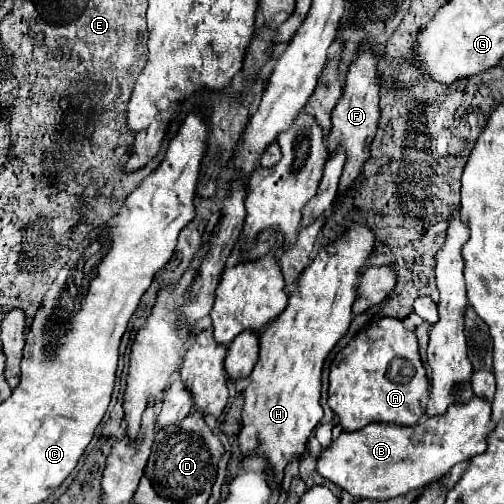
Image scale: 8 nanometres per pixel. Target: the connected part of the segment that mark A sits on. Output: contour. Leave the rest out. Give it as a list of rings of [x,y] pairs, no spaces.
[[[376,318],[370,326],[360,330],[348,344],[342,348],[332,364],[330,364],[330,388],[328,388],[328,404],[338,416],[340,426],[346,432],[354,432],[374,422],[394,424],[394,426],[414,426],[420,416],[426,412],[430,394],[430,382],[426,376],[426,368],[422,364],[418,342],[414,332],[406,330],[398,318]]]

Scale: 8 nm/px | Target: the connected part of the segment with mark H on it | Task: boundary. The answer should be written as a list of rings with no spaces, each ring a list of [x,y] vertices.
[[[352,224],[342,236],[326,244],[314,262],[302,270],[296,282],[296,290],[288,294],[288,306],[284,312],[270,322],[270,326],[260,336],[260,354],[258,362],[250,374],[250,382],[244,388],[244,406],[242,406],[242,430],[238,434],[242,452],[258,450],[266,456],[270,468],[282,480],[284,468],[292,458],[298,458],[306,452],[308,438],[312,430],[322,420],[320,406],[320,378],[322,366],[336,342],[348,332],[352,322],[352,304],[356,300],[356,290],[360,282],[360,270],[374,250],[376,234],[368,224]]]

